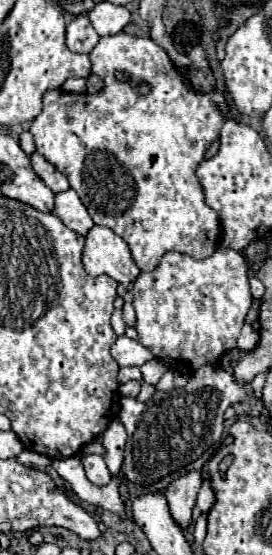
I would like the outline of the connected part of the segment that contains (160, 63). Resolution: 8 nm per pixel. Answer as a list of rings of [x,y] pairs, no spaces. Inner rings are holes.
[[[119,32],[119,34],[113,34],[113,36],[101,38],[97,42],[97,46],[91,50],[91,64],[93,64],[91,70],[97,76],[103,78],[103,88],[97,94],[65,94],[59,88],[45,92],[45,96],[43,96],[43,110],[29,126],[29,132],[35,138],[37,152],[41,156],[45,156],[69,180],[71,188],[79,194],[81,202],[89,210],[93,222],[99,224],[99,226],[111,228],[115,234],[119,234],[129,244],[131,256],[133,256],[135,264],[143,272],[151,272],[159,264],[159,260],[163,258],[165,252],[181,252],[181,254],[189,254],[193,258],[209,258],[219,248],[219,244],[221,244],[221,220],[217,220],[217,212],[213,212],[213,208],[209,208],[205,204],[205,194],[203,194],[203,188],[201,188],[201,184],[197,180],[195,170],[197,170],[197,164],[201,164],[201,160],[205,160],[205,152],[219,138],[221,126],[229,118],[229,106],[227,106],[223,94],[219,90],[197,92],[193,86],[185,88],[185,78],[181,78],[181,74],[175,70],[171,58],[167,56],[167,52],[161,46],[157,46],[151,38],[137,38],[137,36],[131,36],[127,32]],[[117,72],[127,74],[127,80],[119,80]],[[141,84],[147,84],[151,90],[147,94],[139,94],[135,90],[135,86],[141,86]]]

